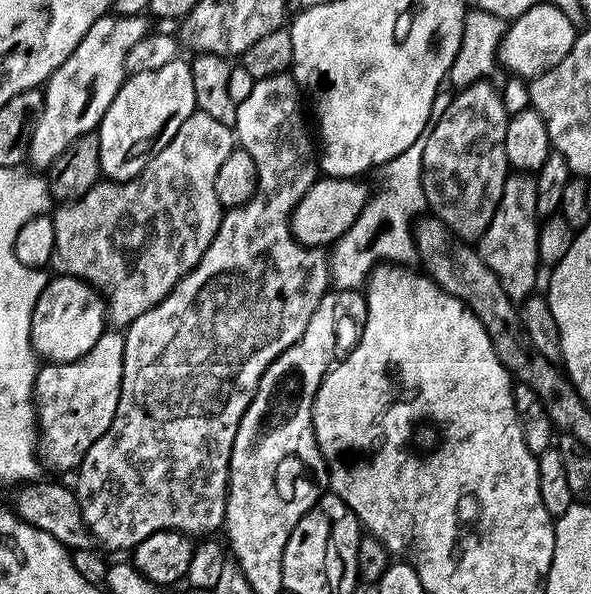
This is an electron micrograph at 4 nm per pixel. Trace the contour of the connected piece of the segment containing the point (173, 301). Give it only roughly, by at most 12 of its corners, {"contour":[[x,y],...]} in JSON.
{"contour":[[257,79],[258,169],[202,261],[123,332],[74,490],[89,536],[224,526],[262,373],[330,290],[292,236],[302,89]]}

